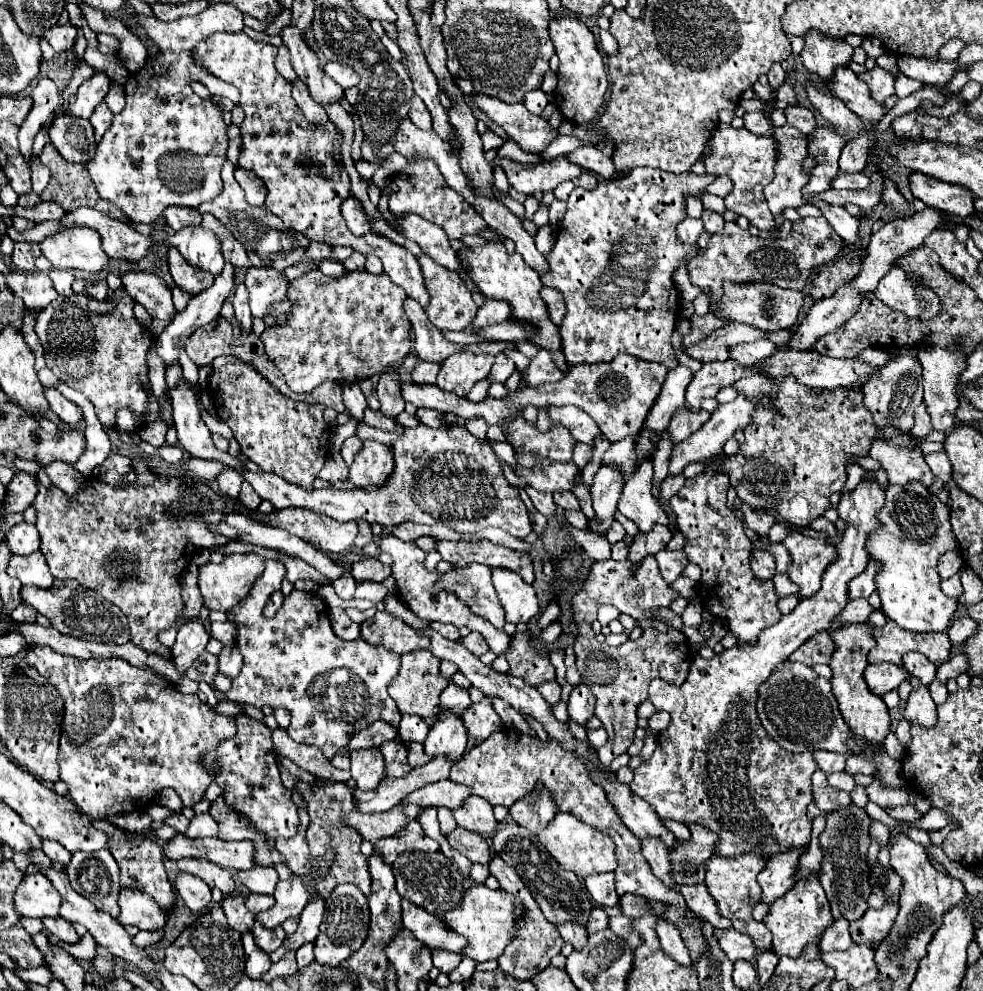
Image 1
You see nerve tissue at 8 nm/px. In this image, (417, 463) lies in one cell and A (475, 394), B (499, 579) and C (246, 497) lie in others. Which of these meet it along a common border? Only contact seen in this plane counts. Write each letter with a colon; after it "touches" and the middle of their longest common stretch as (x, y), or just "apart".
A: apart
B: apart
C: touches (253, 489)

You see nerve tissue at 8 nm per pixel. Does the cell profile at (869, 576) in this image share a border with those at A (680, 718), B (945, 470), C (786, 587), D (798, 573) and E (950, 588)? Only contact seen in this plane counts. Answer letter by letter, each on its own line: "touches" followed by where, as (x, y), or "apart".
A: touches (855, 577)
B: apart
C: apart
D: apart
E: apart

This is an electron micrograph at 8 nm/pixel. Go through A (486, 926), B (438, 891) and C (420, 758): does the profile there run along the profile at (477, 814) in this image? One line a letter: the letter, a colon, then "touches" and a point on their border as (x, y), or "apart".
A: apart
B: apart
C: apart

